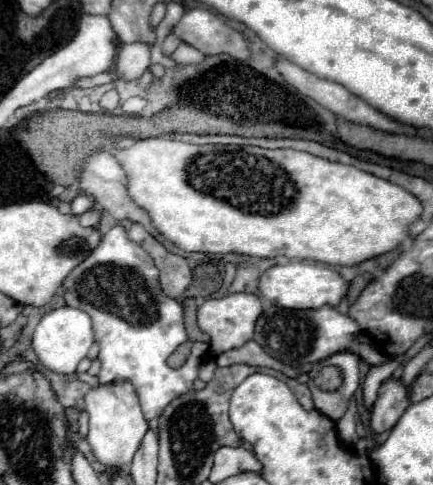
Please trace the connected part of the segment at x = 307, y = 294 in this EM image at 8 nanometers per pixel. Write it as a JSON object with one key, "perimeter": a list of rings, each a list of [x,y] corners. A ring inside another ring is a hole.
{"perimeter":[[[289,261],[285,265],[273,265],[259,277],[259,291],[265,299],[285,309],[319,309],[323,305],[339,305],[347,295],[347,281],[323,263],[313,261]]]}

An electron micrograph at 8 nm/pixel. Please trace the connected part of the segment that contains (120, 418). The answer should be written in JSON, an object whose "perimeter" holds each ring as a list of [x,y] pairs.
{"perimeter":[[[107,383],[107,385],[97,385],[85,395],[85,411],[89,415],[89,435],[87,441],[91,445],[93,455],[97,457],[99,463],[105,467],[125,467],[131,463],[135,451],[141,445],[141,439],[145,431],[149,429],[141,407],[139,399],[135,393],[135,387],[131,383]]]}

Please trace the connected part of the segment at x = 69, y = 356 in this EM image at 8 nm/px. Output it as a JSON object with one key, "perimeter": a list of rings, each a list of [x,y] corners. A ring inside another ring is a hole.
{"perimeter":[[[69,305],[49,311],[33,331],[33,349],[39,361],[47,369],[57,371],[57,373],[75,373],[79,361],[87,355],[91,343],[93,343],[93,327],[91,327],[89,315]]]}

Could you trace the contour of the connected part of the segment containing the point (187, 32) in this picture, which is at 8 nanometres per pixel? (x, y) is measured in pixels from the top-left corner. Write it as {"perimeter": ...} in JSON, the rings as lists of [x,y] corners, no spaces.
{"perimeter":[[[197,7],[187,11],[175,25],[175,35],[205,55],[229,53],[237,59],[249,57],[247,43],[241,33],[225,25],[223,19],[219,19],[209,9]]]}

